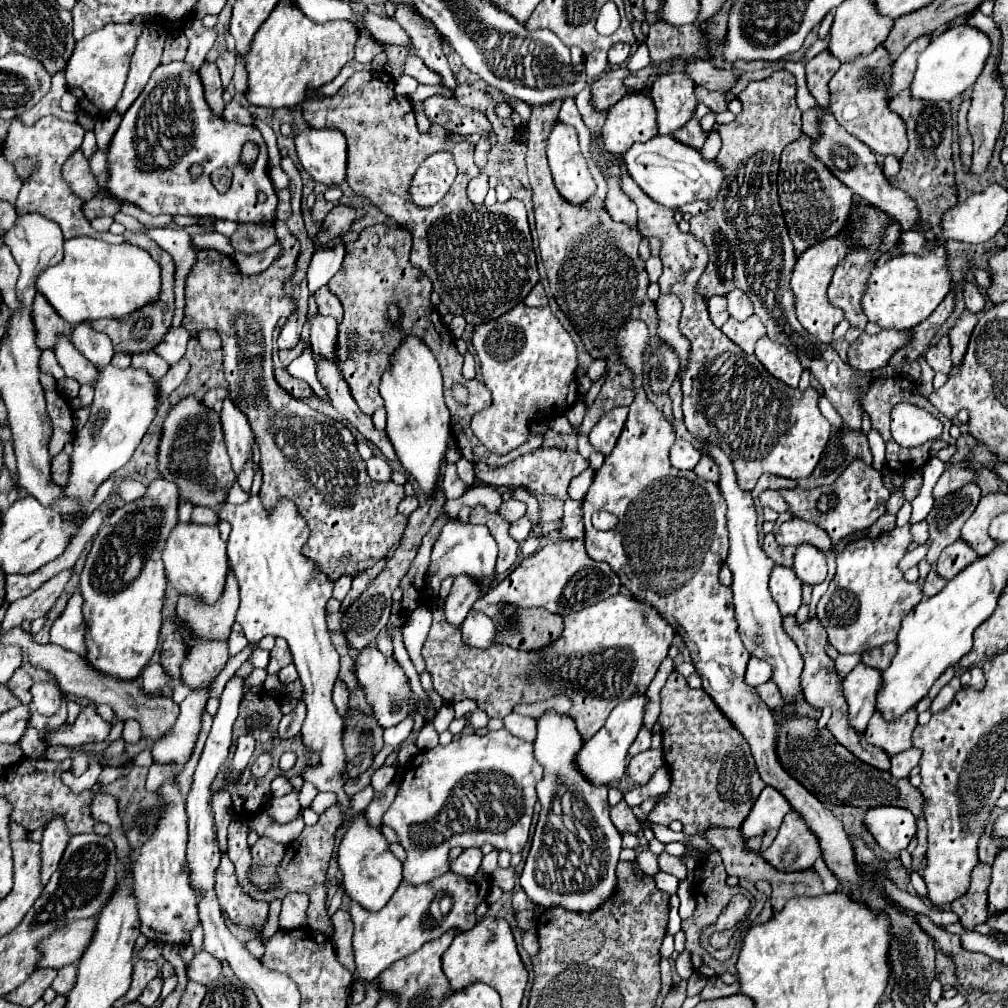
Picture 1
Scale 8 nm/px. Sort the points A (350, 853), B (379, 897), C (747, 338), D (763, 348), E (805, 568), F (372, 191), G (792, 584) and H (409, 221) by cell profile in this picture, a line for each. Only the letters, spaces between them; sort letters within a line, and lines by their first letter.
A B
C
D
E
F H
G

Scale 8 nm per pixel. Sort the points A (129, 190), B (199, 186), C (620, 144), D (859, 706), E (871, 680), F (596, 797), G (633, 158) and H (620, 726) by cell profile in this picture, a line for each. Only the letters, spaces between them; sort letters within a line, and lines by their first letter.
A B
C
D E
F
G
H

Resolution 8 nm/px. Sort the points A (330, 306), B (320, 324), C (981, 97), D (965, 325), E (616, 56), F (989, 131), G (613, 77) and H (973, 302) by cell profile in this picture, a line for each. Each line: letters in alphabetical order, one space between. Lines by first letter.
A
B
C F
D
E
G
H

